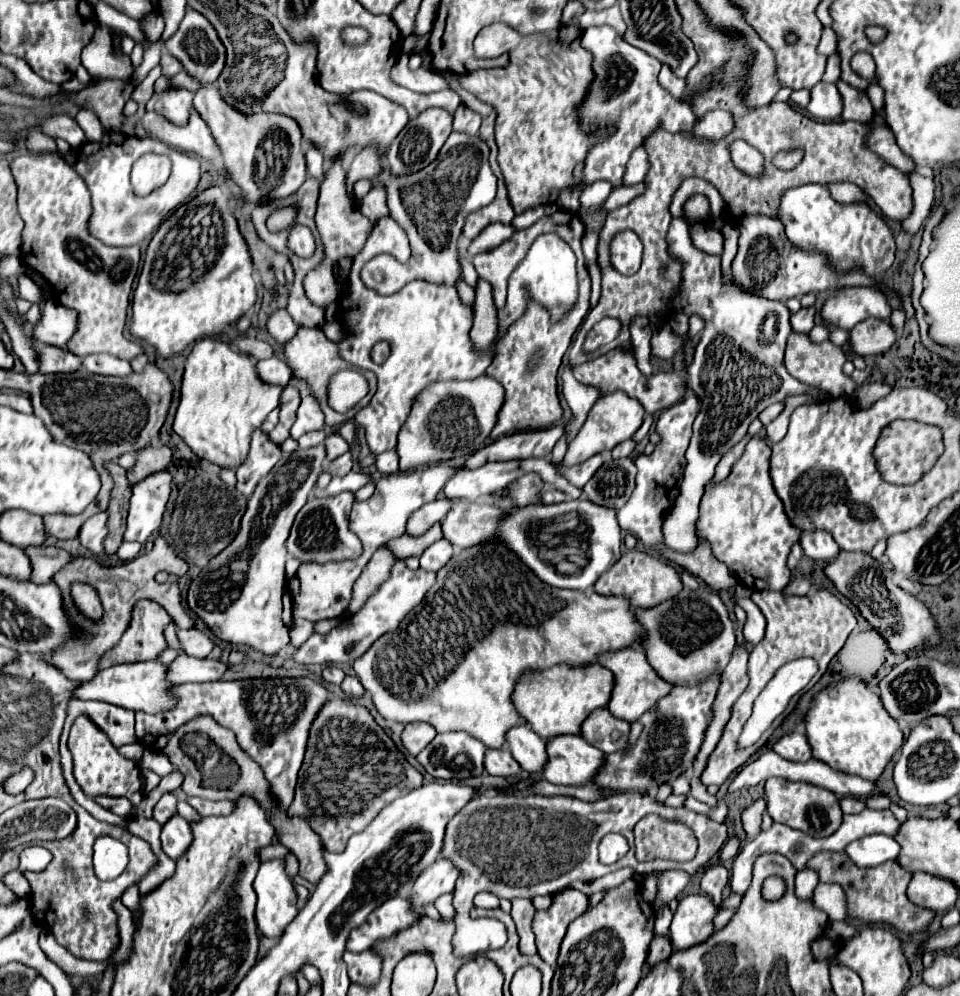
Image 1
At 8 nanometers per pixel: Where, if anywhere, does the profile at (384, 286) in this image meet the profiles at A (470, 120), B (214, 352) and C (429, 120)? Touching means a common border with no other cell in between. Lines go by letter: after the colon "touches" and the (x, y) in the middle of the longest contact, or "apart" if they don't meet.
A: touches (464, 133)
B: apart
C: touches (422, 168)

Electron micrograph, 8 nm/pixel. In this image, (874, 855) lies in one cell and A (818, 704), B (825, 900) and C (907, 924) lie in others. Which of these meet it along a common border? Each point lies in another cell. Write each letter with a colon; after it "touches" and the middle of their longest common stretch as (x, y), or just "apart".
A: apart
B: apart
C: touches (865, 867)

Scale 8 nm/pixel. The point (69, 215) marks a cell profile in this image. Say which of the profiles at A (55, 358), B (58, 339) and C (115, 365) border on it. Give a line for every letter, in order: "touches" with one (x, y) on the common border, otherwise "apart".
A: touches (72, 352)
B: touches (70, 309)
C: touches (106, 353)

